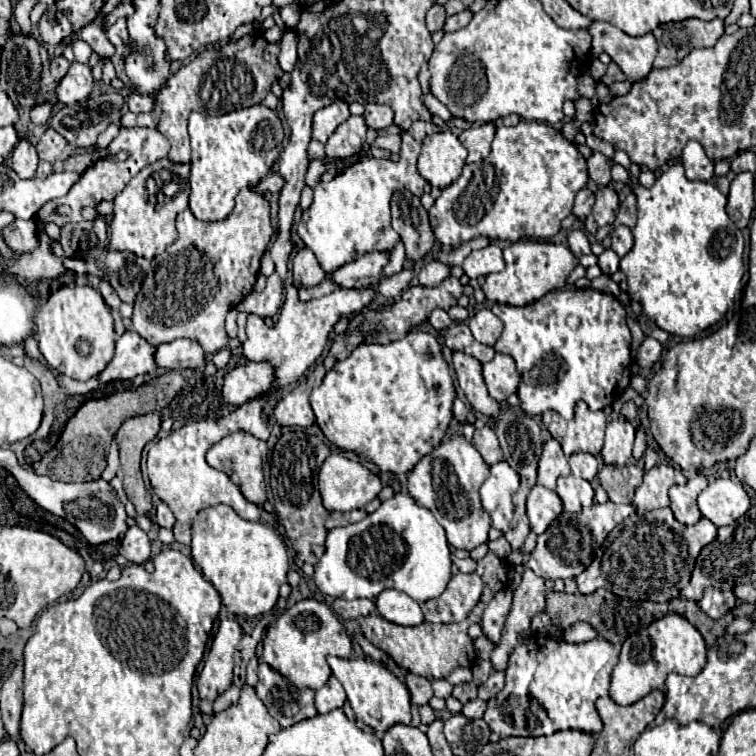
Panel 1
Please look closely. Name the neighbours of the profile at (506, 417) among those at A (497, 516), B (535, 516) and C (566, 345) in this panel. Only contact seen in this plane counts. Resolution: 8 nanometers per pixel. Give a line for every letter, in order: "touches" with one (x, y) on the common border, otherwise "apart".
A: touches (514, 493)
B: touches (526, 507)
C: touches (524, 411)

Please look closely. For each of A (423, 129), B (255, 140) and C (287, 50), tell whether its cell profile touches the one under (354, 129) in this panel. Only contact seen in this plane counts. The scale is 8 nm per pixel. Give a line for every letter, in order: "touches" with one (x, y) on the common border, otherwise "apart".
A: apart
B: apart
C: apart

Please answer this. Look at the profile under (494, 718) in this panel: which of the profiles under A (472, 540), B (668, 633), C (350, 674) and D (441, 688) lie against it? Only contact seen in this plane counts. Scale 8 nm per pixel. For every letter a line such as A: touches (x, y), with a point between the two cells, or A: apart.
A: apart
B: touches (613, 669)
C: apart
D: apart

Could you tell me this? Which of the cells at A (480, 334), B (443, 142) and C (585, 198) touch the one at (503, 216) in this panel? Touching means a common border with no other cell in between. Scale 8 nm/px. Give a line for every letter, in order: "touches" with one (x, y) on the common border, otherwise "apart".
A: apart
B: touches (456, 179)
C: touches (575, 196)

